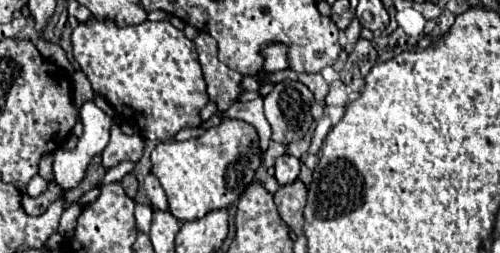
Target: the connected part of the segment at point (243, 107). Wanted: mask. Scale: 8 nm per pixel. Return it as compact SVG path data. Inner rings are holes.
M256 98L252 102L234 102L228 110L224 112L216 112L210 120L202 122L204 128L212 128L212 126L218 126L224 118L234 118L234 120L244 120L248 124L252 124L260 136L260 148L266 152L268 148L268 142L270 142L270 124L264 116L264 108L262 108L262 98Z

